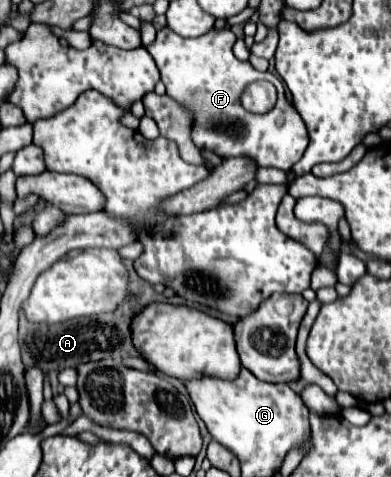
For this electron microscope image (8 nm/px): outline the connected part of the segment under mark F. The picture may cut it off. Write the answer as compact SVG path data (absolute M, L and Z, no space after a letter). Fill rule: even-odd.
M171 27L157 31L155 41L145 47L155 59L167 95L183 103L193 117L191 139L201 149L209 149L219 157L247 155L261 167L275 167L289 171L305 153L309 135L301 115L287 103L283 83L273 73L253 69L249 61L239 61L233 53L237 37L229 28L211 29L209 33L187 39L177 35ZM253 81L271 81L277 87L277 103L271 111L257 115L245 111L241 105L243 89Z

